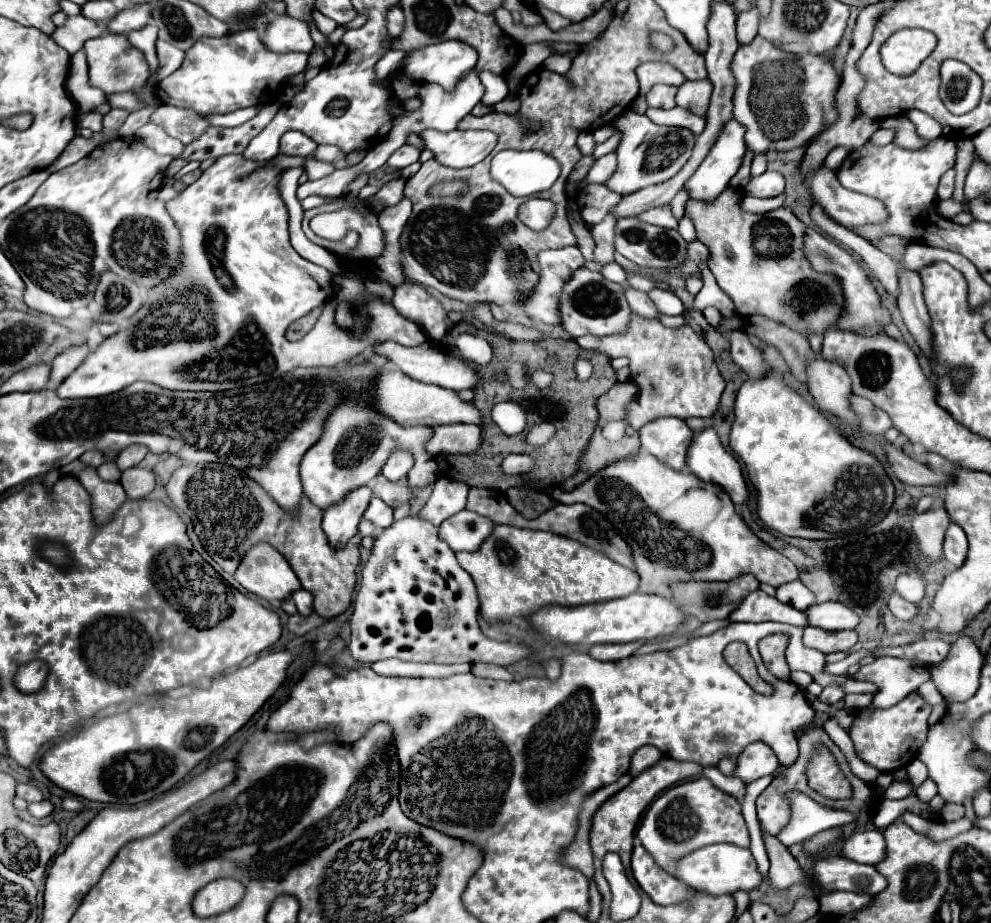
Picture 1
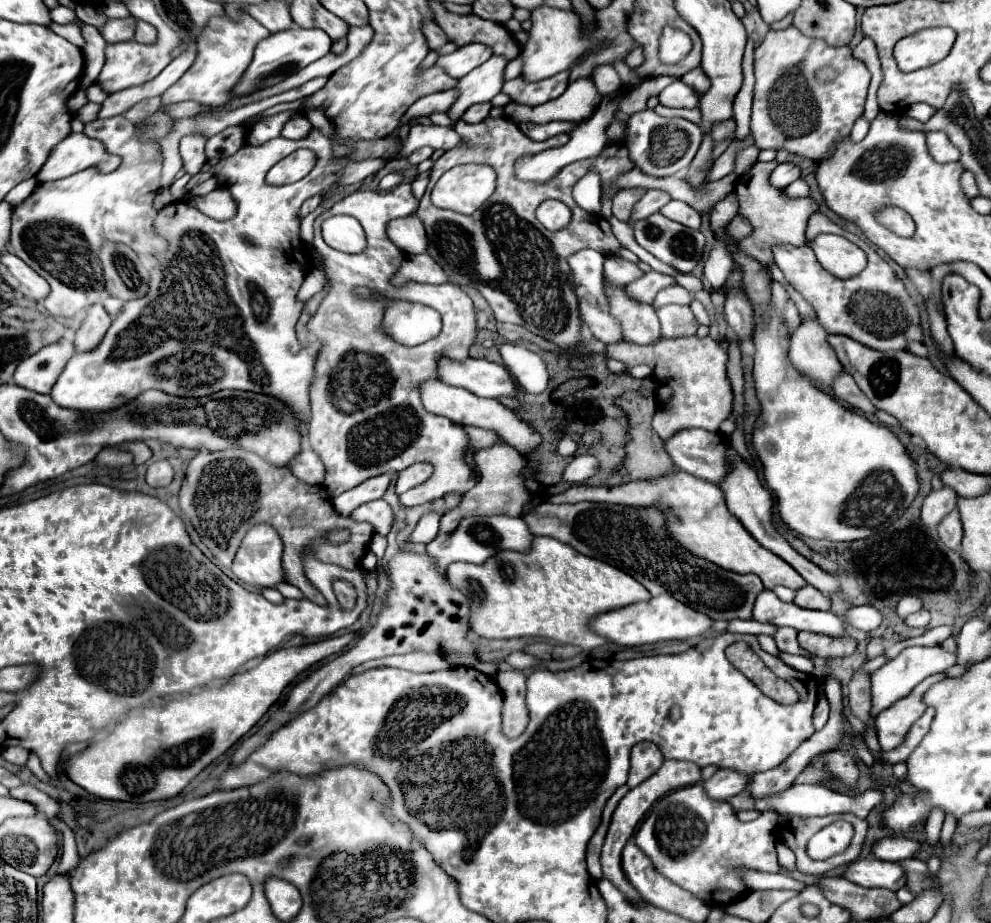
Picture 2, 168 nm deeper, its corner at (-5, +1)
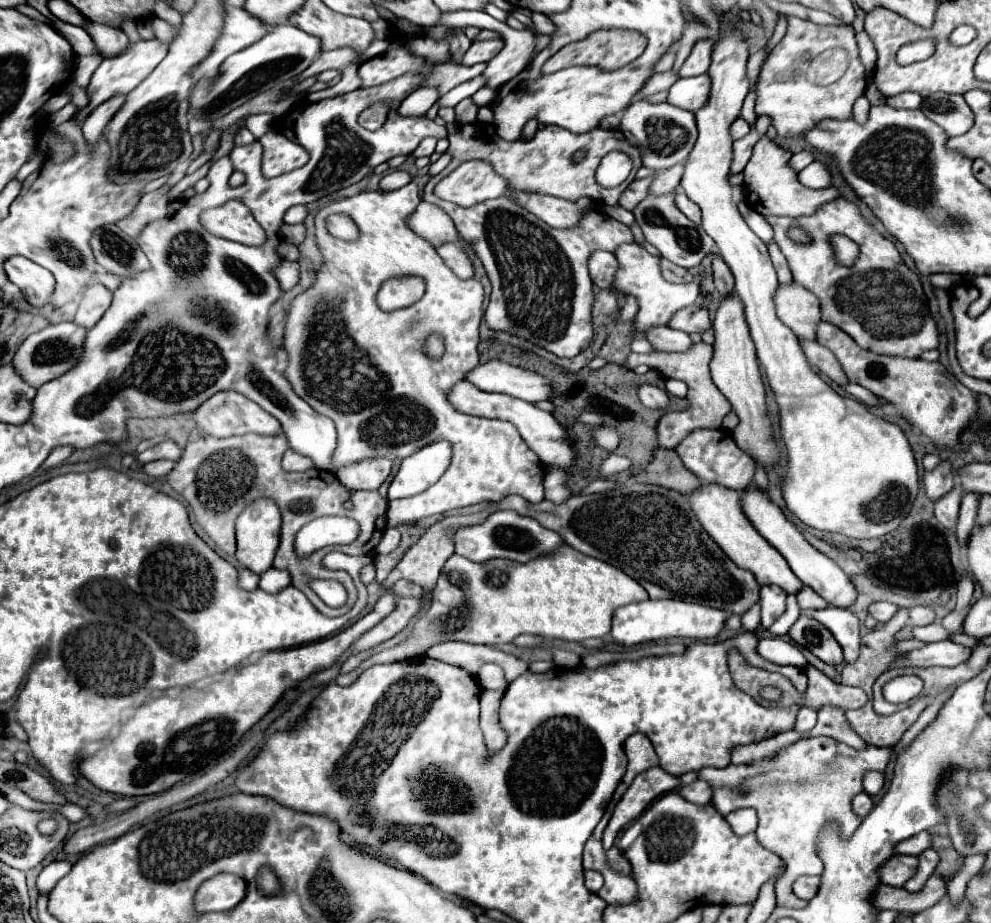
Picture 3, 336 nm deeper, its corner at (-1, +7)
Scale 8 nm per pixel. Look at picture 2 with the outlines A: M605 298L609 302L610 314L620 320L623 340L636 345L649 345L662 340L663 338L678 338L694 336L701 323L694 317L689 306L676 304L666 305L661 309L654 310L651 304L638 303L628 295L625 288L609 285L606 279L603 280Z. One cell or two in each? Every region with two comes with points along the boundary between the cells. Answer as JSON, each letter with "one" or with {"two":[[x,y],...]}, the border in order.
{"A":{"two":[[656,310],[655,314],[663,337]]}}

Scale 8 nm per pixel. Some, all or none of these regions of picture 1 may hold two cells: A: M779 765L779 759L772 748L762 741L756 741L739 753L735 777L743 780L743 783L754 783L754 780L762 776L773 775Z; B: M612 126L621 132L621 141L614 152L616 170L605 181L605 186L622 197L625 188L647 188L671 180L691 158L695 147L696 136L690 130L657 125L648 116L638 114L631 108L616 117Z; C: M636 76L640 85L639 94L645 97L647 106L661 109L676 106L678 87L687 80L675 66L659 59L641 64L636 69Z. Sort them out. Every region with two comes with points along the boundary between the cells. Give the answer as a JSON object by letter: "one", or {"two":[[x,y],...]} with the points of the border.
{"A":"one","B":"one","C":{"two":[[677,87],[669,83],[656,83],[645,95]]}}

